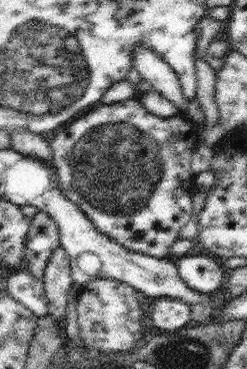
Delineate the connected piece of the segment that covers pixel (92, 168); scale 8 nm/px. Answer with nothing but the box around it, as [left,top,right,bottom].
[50,96,201,258]

